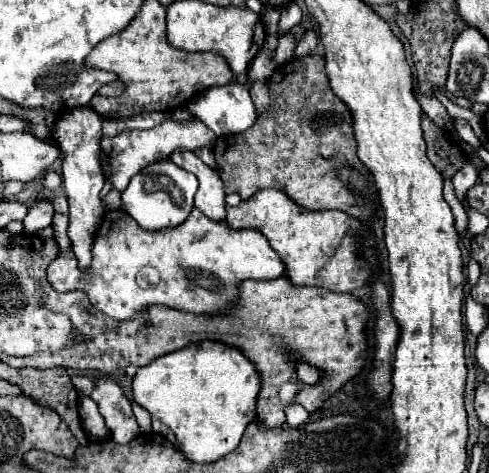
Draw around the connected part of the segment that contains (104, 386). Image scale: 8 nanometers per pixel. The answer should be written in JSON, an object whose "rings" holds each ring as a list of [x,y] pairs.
{"rings":[[[104,378],[96,380],[92,400],[98,404],[112,440],[116,440],[118,444],[126,444],[140,434],[140,426],[130,408],[130,400],[124,396],[118,384]]]}

